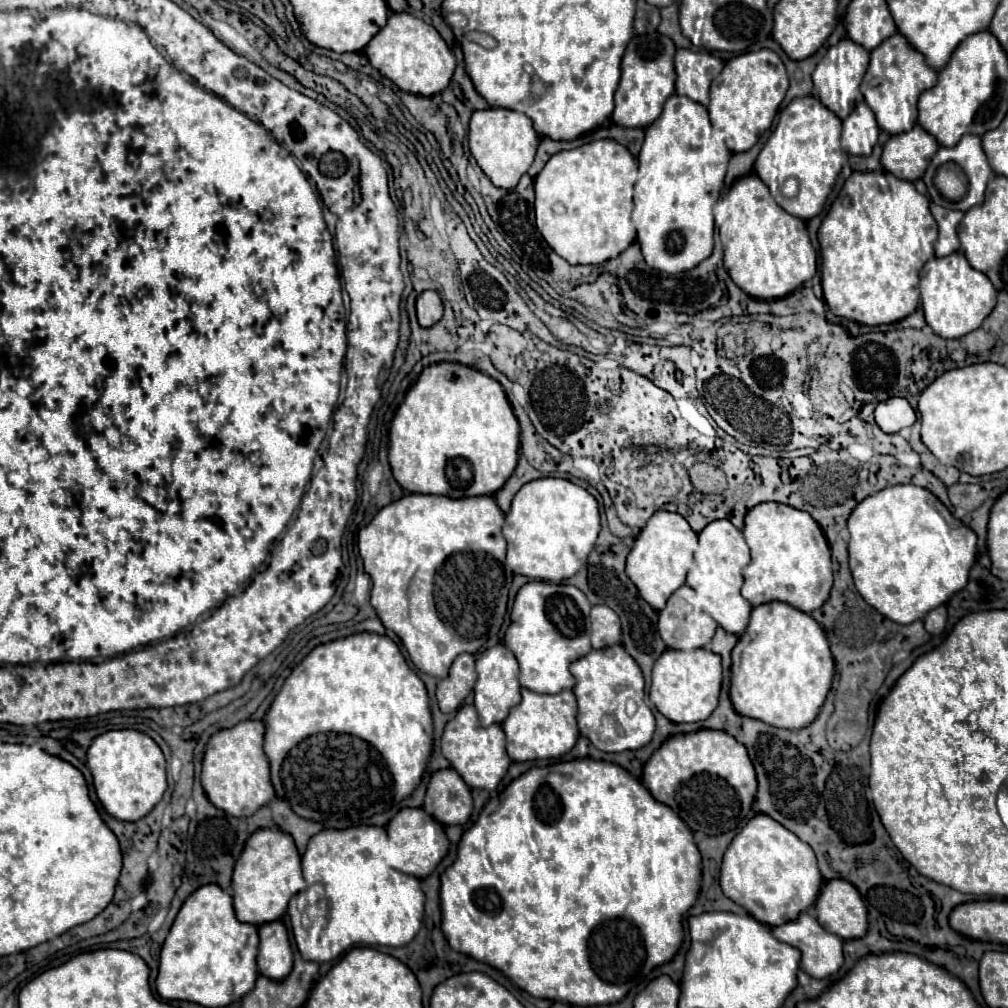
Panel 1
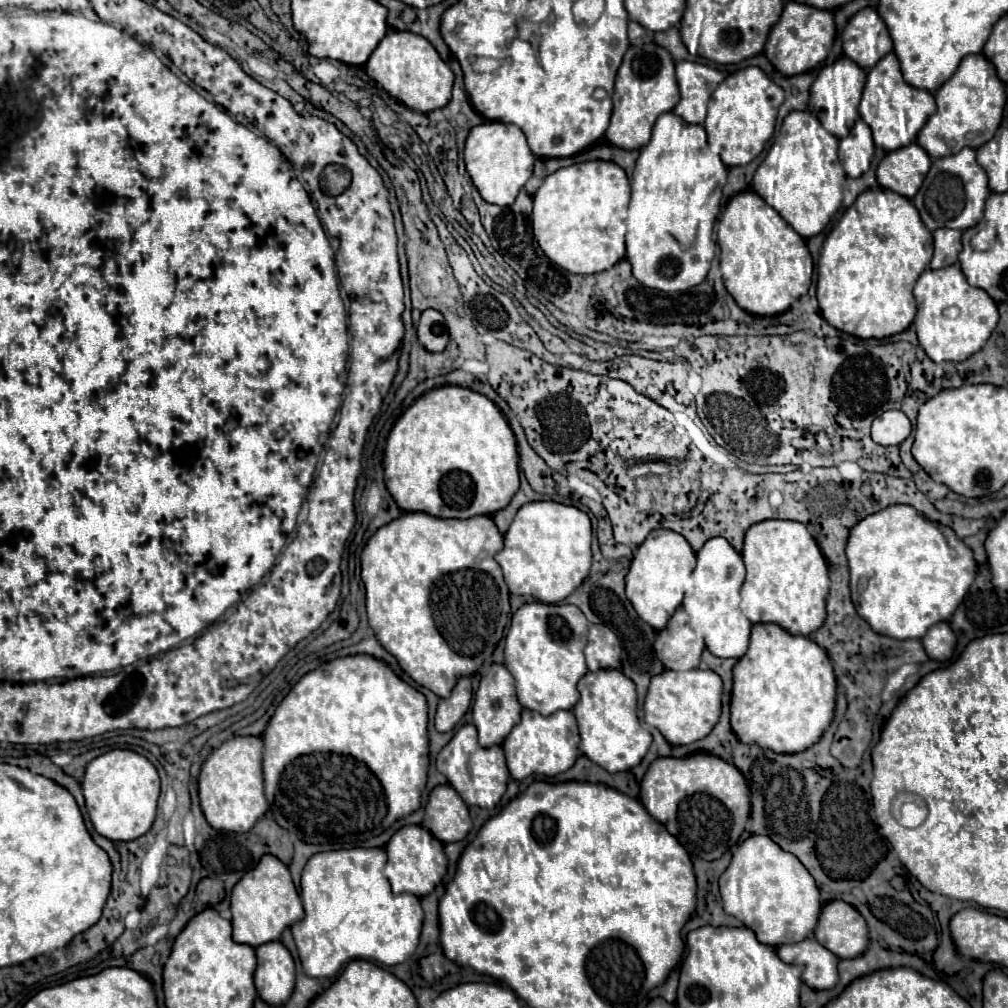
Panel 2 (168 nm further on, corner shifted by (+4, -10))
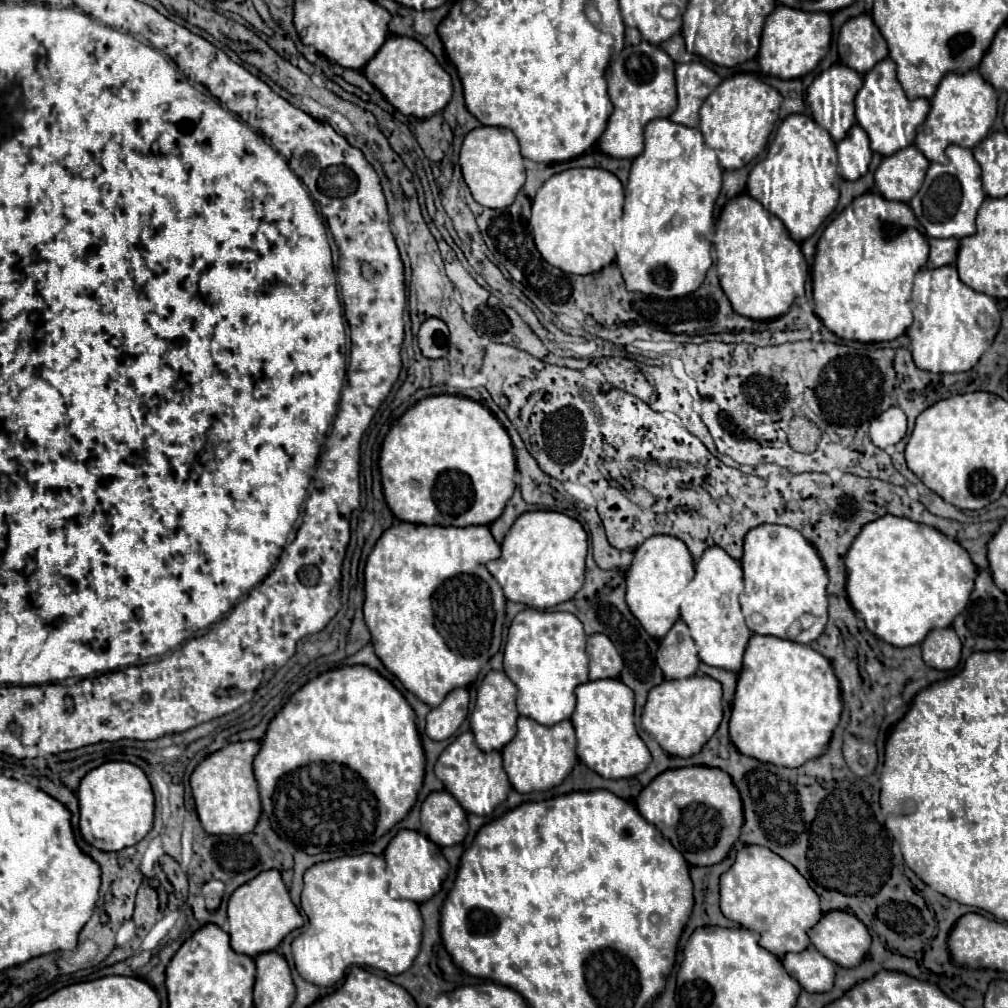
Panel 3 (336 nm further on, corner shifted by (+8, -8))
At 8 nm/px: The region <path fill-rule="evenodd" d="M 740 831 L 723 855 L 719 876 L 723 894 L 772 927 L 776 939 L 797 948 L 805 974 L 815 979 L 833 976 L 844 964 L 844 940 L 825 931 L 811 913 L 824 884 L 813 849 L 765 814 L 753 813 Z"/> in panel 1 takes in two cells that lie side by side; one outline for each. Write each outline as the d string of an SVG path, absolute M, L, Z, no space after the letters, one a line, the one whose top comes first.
M753 813L725 851L720 868L720 889L744 907L759 923L777 927L813 909L824 879L810 845L769 815Z
M811 911L800 913L798 919L789 921L771 929L773 936L783 943L797 948L801 952L800 970L805 971L815 979L824 979L837 973L844 964L844 940L838 935L825 931L816 921Z

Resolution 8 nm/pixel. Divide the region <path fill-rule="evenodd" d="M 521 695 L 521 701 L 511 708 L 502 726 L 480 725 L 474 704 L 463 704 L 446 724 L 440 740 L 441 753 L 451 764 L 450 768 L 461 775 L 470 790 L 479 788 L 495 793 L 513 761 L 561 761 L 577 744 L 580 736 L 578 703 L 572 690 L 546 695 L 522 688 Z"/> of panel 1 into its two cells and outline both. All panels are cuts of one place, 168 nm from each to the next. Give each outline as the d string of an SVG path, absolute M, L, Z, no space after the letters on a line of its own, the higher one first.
M522 688L522 699L511 708L502 724L506 736L506 751L511 762L523 763L534 759L563 760L566 753L573 750L580 736L578 729L578 703L572 690L561 691L555 695L535 693Z
M463 704L454 713L444 728L440 742L443 757L451 764L450 768L461 775L470 790L479 788L495 793L496 788L505 777L507 769L512 764L507 755L506 736L502 731L502 726L493 724L483 727L480 725L474 704Z

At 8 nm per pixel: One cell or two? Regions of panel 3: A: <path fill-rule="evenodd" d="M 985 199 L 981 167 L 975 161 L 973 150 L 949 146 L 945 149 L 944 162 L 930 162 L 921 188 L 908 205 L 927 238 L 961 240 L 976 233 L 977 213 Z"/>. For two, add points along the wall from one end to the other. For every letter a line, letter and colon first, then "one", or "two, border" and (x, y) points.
A: one

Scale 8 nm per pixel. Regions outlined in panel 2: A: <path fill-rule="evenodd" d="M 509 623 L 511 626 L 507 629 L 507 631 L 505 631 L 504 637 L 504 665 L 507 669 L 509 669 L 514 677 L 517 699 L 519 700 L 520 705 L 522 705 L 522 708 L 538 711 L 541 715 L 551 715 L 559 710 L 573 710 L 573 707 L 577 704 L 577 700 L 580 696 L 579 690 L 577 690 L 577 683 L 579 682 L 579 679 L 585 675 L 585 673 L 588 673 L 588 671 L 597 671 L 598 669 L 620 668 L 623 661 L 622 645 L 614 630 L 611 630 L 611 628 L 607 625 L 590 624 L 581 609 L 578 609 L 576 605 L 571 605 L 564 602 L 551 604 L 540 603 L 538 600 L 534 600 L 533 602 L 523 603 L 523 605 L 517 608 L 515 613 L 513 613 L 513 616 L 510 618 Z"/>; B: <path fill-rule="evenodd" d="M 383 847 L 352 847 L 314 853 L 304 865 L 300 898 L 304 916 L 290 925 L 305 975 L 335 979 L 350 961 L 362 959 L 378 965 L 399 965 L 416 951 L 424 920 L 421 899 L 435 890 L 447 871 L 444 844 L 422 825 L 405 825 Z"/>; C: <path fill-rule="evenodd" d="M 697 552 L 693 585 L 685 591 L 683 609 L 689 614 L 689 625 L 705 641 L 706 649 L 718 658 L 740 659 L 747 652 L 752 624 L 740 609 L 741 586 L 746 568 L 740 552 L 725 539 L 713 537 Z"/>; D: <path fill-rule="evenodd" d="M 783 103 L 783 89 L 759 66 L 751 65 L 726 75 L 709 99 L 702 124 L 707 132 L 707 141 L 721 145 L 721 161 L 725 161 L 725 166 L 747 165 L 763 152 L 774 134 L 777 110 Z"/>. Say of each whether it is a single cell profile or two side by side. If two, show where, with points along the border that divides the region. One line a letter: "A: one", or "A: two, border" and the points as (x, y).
A: two, border (590, 624), (587, 627), (587, 641), (583, 650), (588, 670)
B: two, border (385, 846), (387, 859), (384, 874), (390, 888), (395, 893), (411, 892), (422, 897)
C: one
D: one

